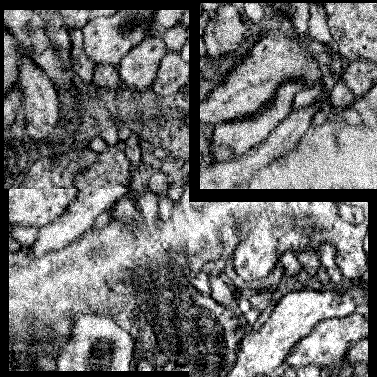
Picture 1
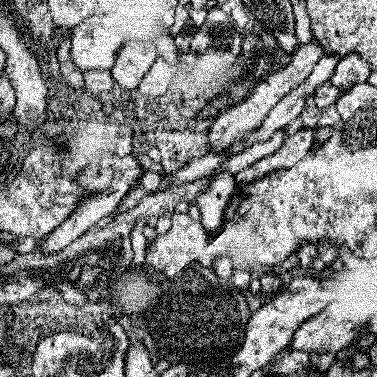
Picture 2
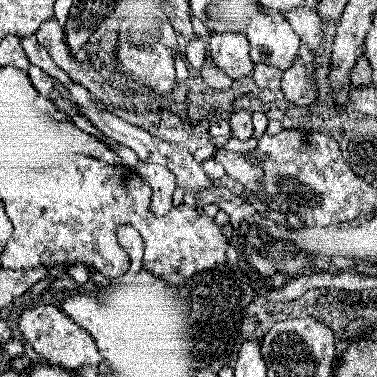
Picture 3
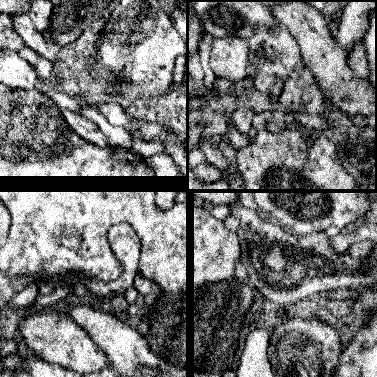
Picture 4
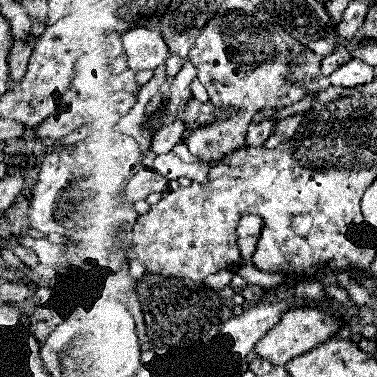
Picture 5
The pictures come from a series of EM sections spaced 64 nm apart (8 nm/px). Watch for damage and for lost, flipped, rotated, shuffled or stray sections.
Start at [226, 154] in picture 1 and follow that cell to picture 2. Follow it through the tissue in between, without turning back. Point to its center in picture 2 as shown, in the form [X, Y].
[236, 122]

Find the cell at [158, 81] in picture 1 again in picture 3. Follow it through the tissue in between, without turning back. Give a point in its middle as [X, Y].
[211, 76]

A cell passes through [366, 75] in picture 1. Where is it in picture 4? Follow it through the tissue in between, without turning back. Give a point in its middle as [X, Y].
[2, 36]

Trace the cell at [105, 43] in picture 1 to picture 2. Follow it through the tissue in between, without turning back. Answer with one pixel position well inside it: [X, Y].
[97, 40]

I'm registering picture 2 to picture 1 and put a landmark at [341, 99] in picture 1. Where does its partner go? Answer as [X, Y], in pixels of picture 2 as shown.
[326, 103]

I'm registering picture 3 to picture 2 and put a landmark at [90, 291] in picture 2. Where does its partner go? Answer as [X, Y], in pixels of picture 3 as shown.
[276, 281]

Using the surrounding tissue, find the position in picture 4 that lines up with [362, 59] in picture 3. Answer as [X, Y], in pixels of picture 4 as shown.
[360, 60]

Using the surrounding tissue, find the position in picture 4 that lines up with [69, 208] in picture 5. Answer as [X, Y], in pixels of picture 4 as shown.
[315, 201]

